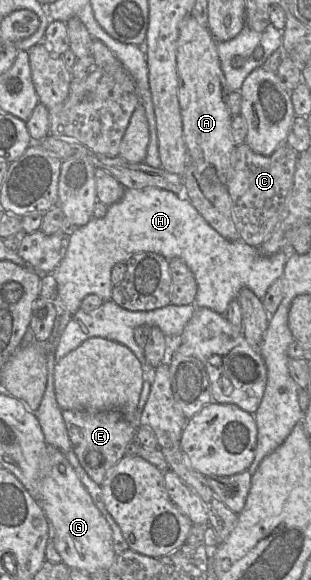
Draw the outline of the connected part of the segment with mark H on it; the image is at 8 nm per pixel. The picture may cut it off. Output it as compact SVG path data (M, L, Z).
M157 187L125 189L122 199L110 205L104 217L92 217L87 224L77 227L70 236L64 258L51 273L58 287L54 301L56 318L51 337L46 342L46 390L39 408L33 413L47 445L64 454L71 450L72 445L55 396L54 353L58 340L87 295L96 294L103 301L111 299L114 287L111 282L112 268L139 252L153 252L167 260L182 259L197 283L195 306L211 309L224 316L229 303L237 298L242 288L250 289L263 300L268 288L282 277L287 261L295 253L291 247L272 256L265 256L259 247L250 246L241 239L227 240L206 222L189 200Z

